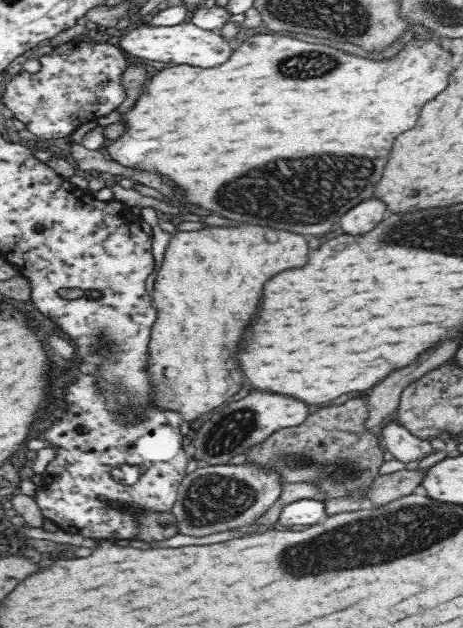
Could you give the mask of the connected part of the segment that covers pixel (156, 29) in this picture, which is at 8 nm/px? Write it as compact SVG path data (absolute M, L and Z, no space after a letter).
M189 20L174 26L142 26L121 34L119 47L131 55L161 63L173 65L193 65L193 67L215 67L223 65L227 57L231 57L233 49L229 39L225 39L218 31L201 29Z

